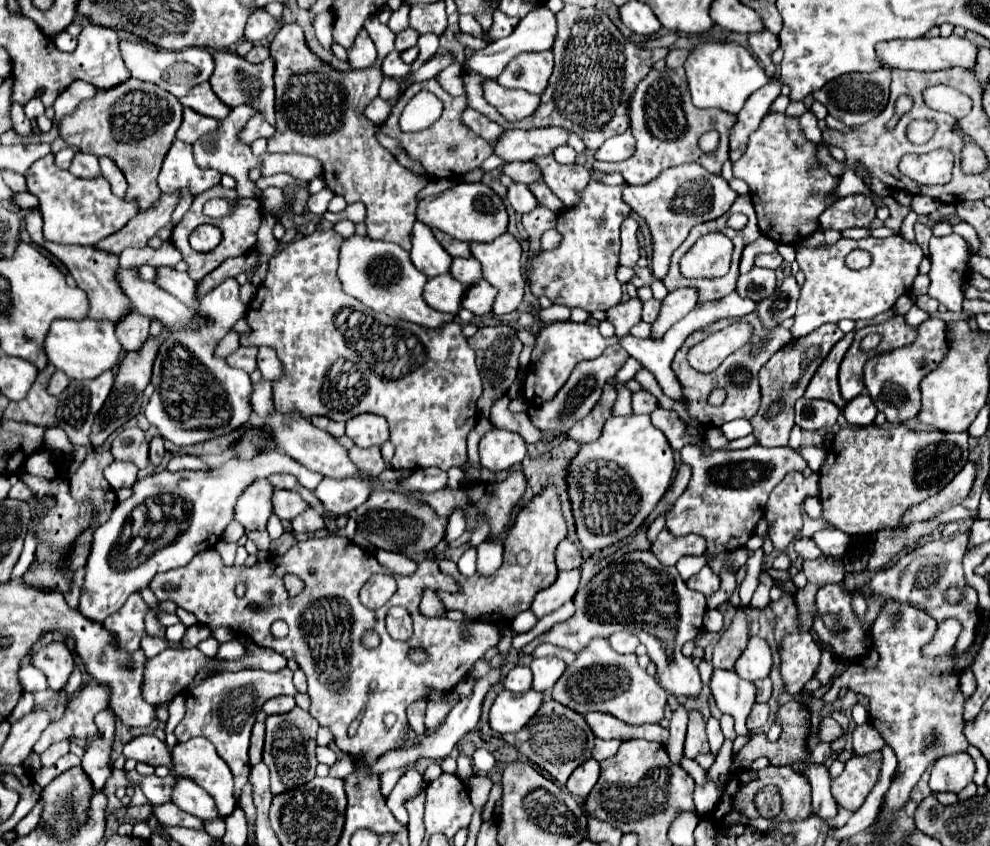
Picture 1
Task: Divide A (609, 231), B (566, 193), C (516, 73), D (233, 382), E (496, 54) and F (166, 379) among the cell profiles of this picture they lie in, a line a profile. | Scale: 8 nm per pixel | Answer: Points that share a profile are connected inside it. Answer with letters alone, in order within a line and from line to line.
A
B
C
D F
E

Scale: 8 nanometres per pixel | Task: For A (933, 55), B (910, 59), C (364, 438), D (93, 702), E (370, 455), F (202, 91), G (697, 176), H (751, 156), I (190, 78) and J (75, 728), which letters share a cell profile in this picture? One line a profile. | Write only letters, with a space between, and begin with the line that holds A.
A B
C
D J
E
F
G
H
I

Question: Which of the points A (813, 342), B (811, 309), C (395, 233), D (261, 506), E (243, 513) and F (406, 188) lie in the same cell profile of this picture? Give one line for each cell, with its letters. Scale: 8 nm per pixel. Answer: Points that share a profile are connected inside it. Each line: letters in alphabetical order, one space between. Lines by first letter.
A
B
C F
D E

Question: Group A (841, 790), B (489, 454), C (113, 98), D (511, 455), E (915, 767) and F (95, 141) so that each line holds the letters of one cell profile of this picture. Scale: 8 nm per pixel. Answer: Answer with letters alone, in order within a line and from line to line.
A
B D
C F
E

